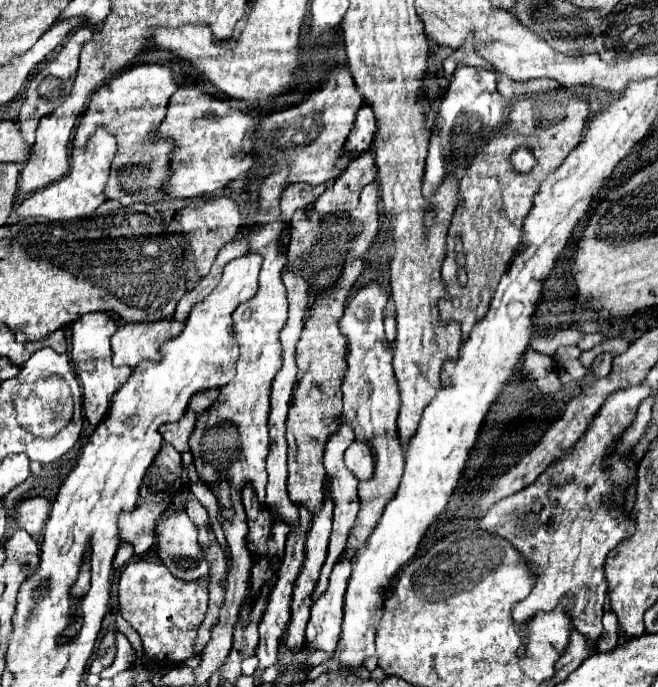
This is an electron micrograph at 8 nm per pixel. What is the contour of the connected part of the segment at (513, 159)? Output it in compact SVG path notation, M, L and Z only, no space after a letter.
M518 146L512 154L510 154L510 164L516 172L524 174L524 172L530 172L532 166L536 166L536 156L532 152L532 148L528 146Z

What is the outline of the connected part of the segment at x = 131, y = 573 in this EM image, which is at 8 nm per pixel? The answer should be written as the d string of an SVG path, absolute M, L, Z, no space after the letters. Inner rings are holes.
M130 560L120 574L118 602L120 602L120 612L124 620L128 620L130 626L138 632L146 656L156 660L157 664L163 668L179 667L194 656L194 642L198 638L198 628L208 608L208 576L192 580L192 582L184 582L172 576L164 564L154 564L146 560Z

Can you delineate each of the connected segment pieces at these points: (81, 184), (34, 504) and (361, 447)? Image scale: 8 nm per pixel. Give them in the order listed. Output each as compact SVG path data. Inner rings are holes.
M98 128L82 148L72 148L72 168L66 176L58 182L52 182L48 188L34 192L28 196L16 210L20 218L28 216L44 216L48 220L70 220L92 214L102 202L108 198L104 196L104 186L108 180L108 170L116 152L116 138L108 134L108 130Z
M26 496L16 506L16 524L28 534L36 536L42 532L50 514L50 500L44 496Z
M354 440L348 446L348 450L344 452L344 462L346 462L348 470L352 470L358 480L368 480L372 476L374 458L372 458L372 452L370 452L368 444L362 444L362 442Z

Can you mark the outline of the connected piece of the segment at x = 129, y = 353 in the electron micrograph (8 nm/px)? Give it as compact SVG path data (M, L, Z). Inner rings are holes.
M174 318L158 322L122 322L112 336L114 364L134 368L142 360L160 360L160 344L178 332L182 332L182 322Z

